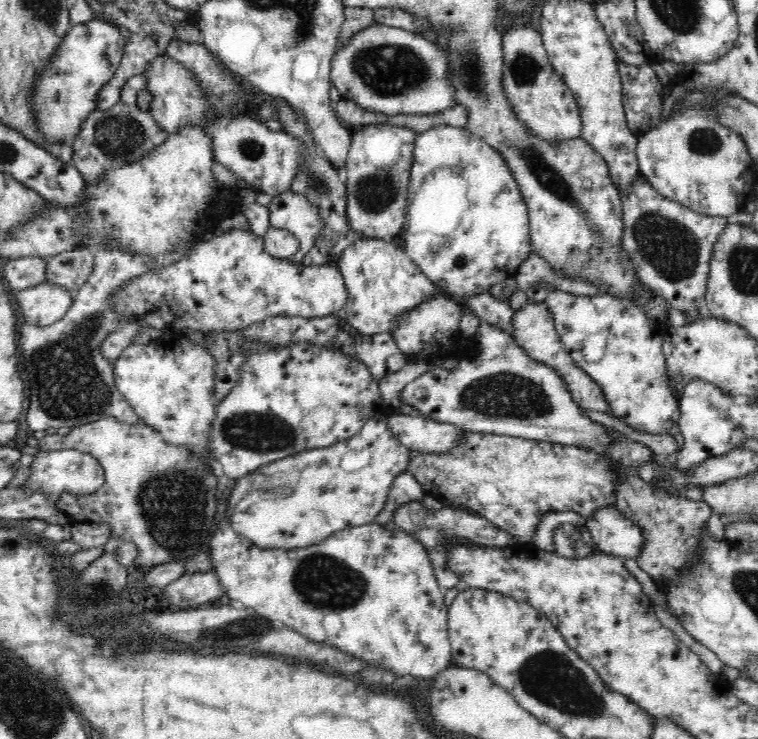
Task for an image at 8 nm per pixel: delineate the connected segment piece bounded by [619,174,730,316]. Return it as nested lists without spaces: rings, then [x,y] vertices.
[[[641,174],[636,176],[629,189],[623,193],[619,190],[623,213],[624,232],[621,245],[627,260],[636,271],[637,277],[646,283],[651,292],[670,305],[670,308],[680,310],[682,314],[696,316],[703,312],[705,292],[709,279],[710,259],[712,258],[714,243],[725,229],[730,217],[706,216],[694,209],[674,202],[662,196]]]

